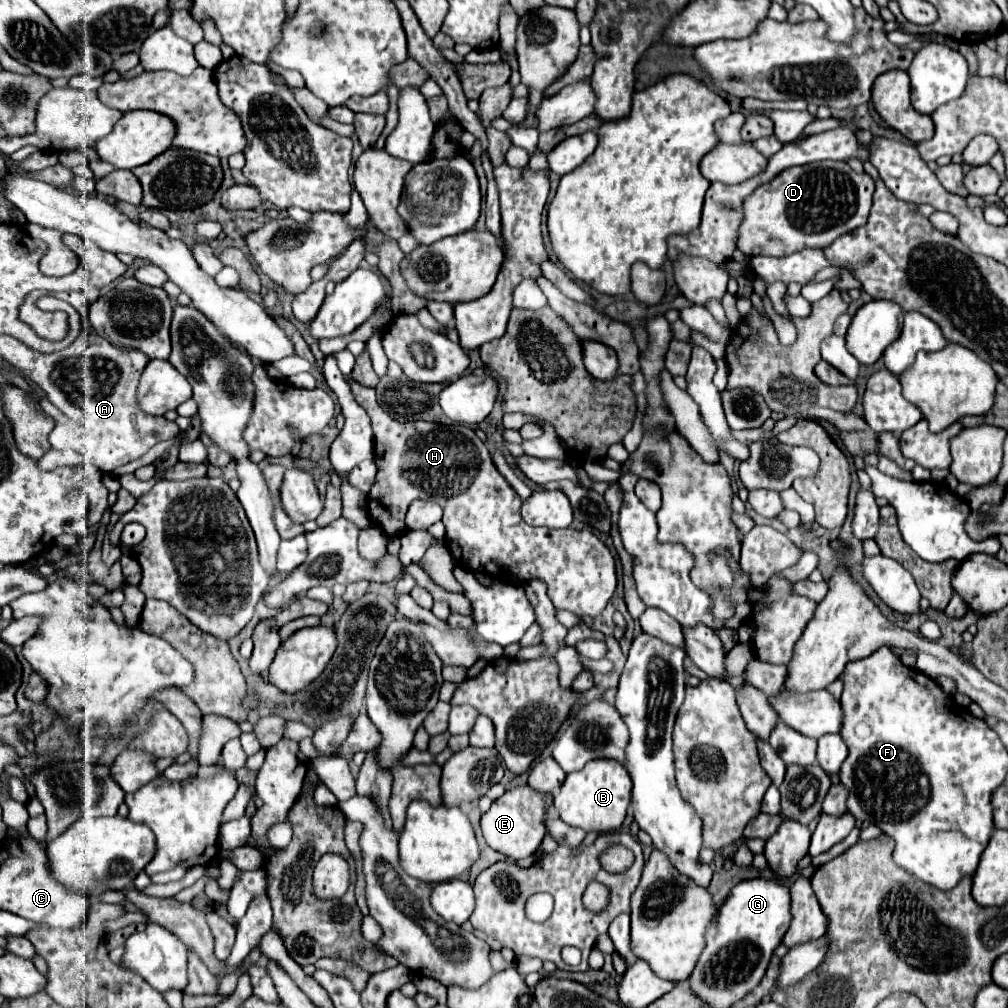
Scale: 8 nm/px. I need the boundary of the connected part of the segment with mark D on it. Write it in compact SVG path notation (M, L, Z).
M816 161L788 167L744 199L744 219L738 229L736 247L748 257L786 257L806 247L828 247L840 235L868 221L872 193L872 177L854 173L844 161Z

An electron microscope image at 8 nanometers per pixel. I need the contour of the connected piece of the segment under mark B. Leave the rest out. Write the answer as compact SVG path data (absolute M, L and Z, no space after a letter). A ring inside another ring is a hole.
M594 759L588 761L584 769L566 775L566 781L554 795L554 807L560 819L566 821L570 827L580 827L586 833L594 831L598 835L612 833L620 829L626 817L626 809L630 803L630 789L632 781L624 765L620 765L614 759Z

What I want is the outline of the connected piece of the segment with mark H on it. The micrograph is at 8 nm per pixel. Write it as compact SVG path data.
M346 377L352 395L366 409L374 429L374 453L378 475L368 493L370 519L386 537L404 533L404 515L414 499L436 501L444 509L446 543L458 565L484 571L512 583L540 577L548 585L548 597L556 609L576 613L580 619L596 617L616 589L614 557L588 529L532 527L522 515L522 499L500 477L488 447L468 425L438 425L428 421L398 423L376 401L374 389Z

